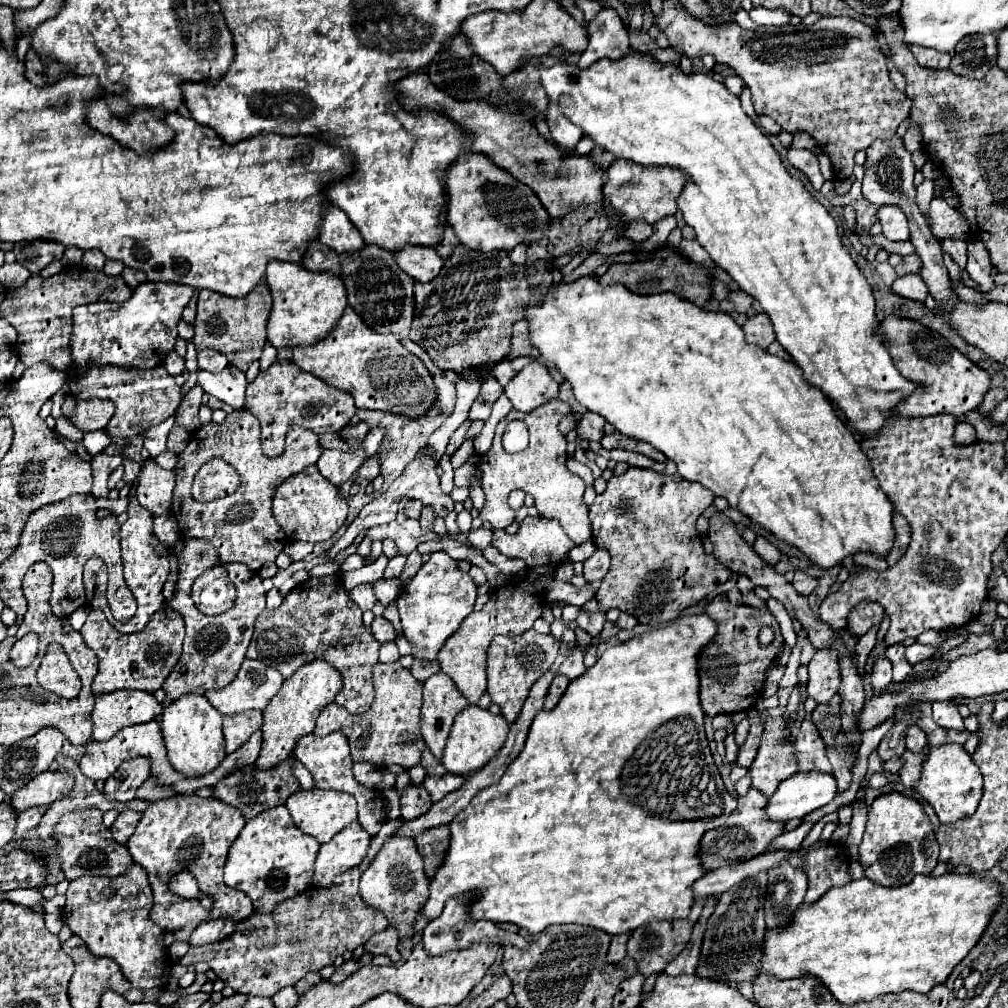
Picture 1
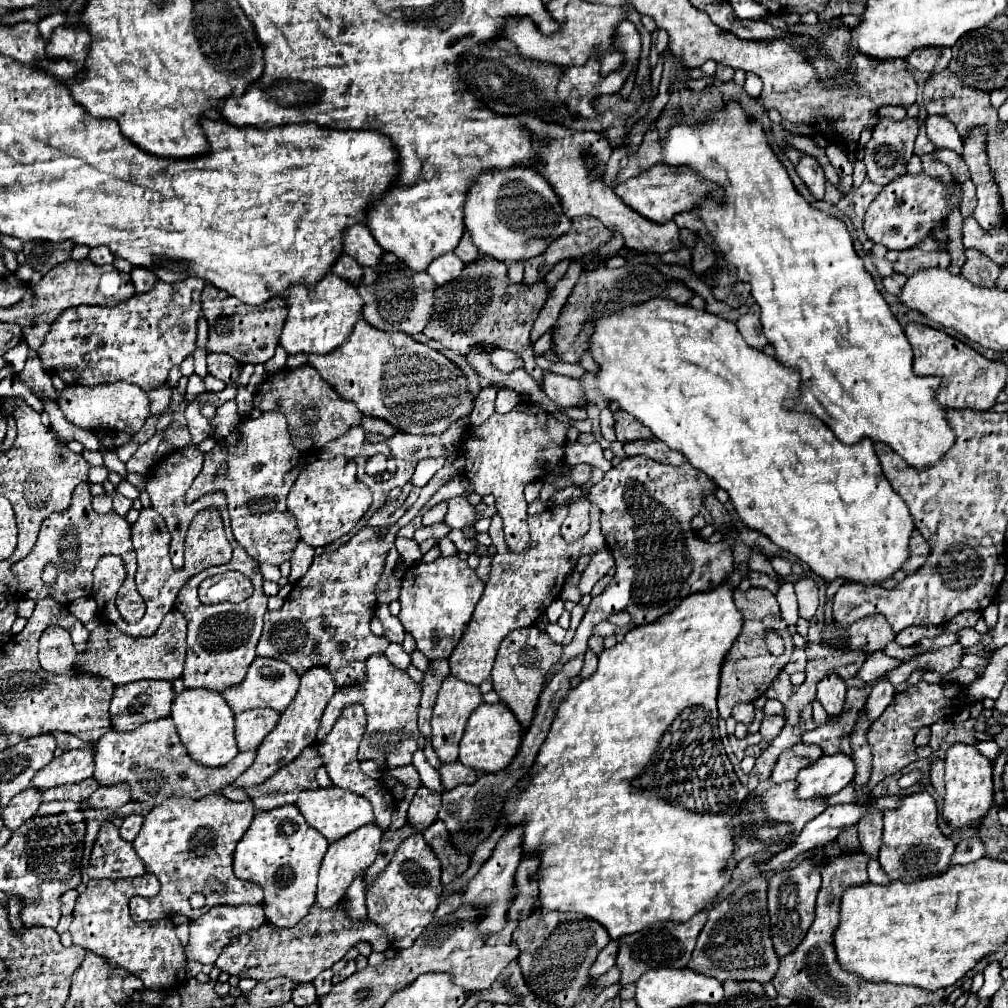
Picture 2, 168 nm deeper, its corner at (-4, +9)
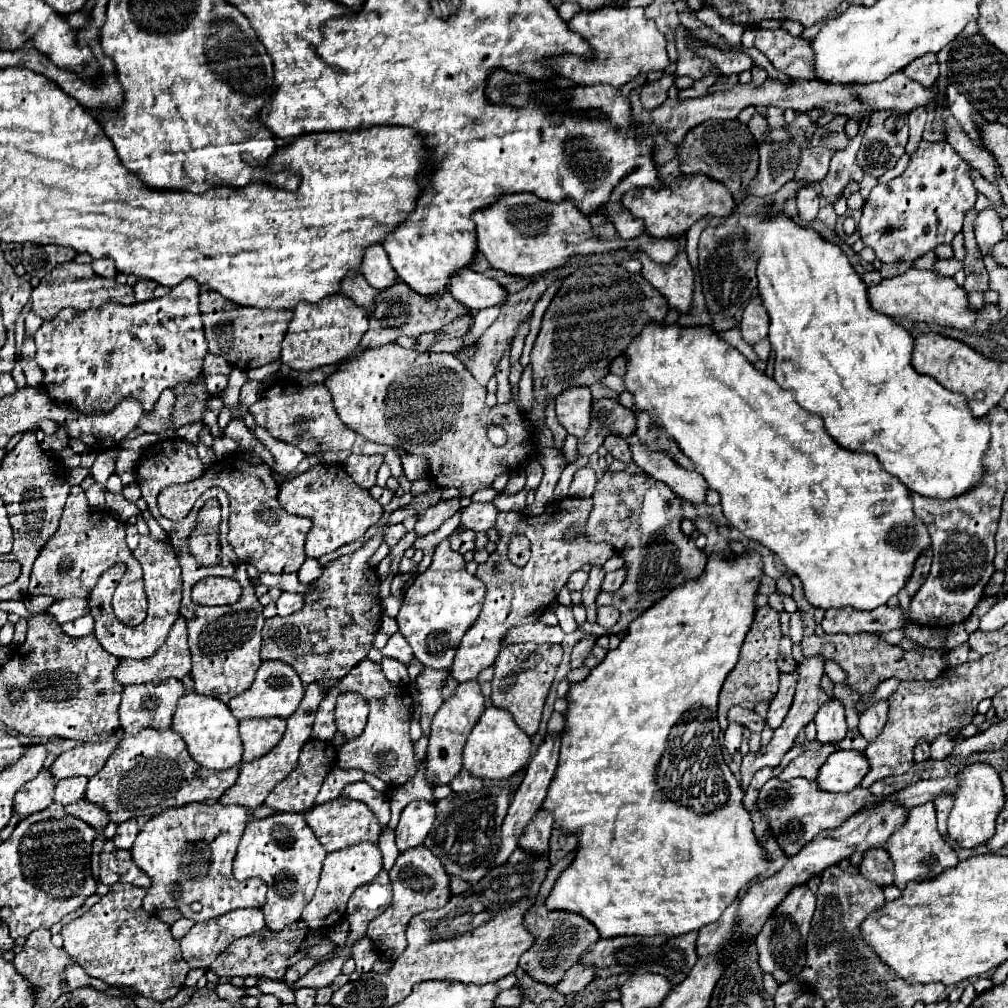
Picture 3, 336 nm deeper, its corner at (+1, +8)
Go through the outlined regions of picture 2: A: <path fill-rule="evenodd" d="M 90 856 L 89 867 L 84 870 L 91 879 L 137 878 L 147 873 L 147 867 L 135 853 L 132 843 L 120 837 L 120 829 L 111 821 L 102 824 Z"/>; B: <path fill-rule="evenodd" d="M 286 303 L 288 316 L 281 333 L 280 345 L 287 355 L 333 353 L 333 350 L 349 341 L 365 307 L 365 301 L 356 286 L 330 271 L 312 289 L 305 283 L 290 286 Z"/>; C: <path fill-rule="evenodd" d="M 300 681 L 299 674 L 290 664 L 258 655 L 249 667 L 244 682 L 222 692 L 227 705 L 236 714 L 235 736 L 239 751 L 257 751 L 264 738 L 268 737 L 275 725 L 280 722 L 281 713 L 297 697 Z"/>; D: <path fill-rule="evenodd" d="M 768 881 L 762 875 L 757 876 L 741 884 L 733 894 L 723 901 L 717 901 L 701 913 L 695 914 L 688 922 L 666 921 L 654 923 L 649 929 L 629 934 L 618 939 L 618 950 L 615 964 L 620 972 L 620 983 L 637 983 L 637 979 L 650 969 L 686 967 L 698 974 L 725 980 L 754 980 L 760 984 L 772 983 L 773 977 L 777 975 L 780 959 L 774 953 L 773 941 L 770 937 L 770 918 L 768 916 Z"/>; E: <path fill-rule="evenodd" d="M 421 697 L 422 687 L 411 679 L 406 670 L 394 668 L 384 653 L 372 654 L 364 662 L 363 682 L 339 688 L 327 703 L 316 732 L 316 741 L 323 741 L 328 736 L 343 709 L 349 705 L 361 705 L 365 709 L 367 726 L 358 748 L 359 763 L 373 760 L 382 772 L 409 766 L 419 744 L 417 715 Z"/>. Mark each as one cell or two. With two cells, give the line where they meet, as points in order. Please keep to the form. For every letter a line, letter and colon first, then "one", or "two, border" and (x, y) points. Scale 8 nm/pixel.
A: one
B: one
C: two, border (280, 713), (271, 708), (254, 707), (241, 711), (236, 715)
D: two, border (708, 909), (707, 919), (698, 933), (690, 960), (687, 963), (688, 966)
E: one

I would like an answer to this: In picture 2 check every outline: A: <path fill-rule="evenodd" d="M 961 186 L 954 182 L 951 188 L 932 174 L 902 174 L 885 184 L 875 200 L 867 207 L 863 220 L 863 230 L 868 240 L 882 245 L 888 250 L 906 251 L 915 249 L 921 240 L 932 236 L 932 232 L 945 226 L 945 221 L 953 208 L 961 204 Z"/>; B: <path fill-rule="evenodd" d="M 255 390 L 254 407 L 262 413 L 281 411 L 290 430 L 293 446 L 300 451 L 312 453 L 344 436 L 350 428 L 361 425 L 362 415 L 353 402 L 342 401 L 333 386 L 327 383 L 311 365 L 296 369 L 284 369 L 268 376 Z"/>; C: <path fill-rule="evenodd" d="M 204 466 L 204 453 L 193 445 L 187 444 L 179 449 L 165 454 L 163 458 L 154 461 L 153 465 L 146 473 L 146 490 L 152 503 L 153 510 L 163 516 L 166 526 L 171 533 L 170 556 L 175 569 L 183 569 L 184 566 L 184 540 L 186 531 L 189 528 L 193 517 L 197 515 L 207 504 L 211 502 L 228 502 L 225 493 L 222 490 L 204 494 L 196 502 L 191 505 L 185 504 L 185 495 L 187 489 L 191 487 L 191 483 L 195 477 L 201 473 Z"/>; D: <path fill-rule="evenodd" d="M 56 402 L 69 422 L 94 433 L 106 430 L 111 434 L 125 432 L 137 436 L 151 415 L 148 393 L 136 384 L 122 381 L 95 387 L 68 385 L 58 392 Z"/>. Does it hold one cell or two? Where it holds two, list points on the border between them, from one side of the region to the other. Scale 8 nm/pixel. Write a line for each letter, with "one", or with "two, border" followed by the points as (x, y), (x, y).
A: one
B: one
C: one
D: one

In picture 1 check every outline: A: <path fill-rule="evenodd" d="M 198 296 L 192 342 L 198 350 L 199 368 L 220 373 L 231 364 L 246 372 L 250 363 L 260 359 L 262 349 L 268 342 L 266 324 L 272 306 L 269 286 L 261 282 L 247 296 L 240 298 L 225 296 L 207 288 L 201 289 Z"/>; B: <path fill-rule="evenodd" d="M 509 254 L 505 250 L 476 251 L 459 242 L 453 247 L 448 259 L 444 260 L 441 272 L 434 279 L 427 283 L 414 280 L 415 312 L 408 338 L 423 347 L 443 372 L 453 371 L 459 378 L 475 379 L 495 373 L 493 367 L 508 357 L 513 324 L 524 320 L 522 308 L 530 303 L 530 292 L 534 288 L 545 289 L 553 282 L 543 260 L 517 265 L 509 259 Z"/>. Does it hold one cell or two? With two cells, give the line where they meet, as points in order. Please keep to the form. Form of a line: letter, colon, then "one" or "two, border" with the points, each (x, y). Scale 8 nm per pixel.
A: two, border (198, 351), (206, 347), (215, 348), (226, 357), (229, 364)
B: one

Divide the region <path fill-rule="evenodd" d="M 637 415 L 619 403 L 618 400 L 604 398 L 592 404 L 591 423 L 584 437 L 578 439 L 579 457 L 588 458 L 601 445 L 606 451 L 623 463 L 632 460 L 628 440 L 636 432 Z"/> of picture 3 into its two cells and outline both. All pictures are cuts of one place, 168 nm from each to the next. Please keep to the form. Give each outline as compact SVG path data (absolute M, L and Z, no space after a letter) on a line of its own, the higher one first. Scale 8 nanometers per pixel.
M600 399L592 404L591 423L586 435L578 439L577 455L588 458L598 451L607 436L616 435L627 440L635 434L636 428L637 415L634 410L615 399Z
M610 435L604 439L603 442L606 451L614 457L614 459L618 459L623 463L628 463L632 460L632 454L630 451L630 446L628 440L623 437Z

